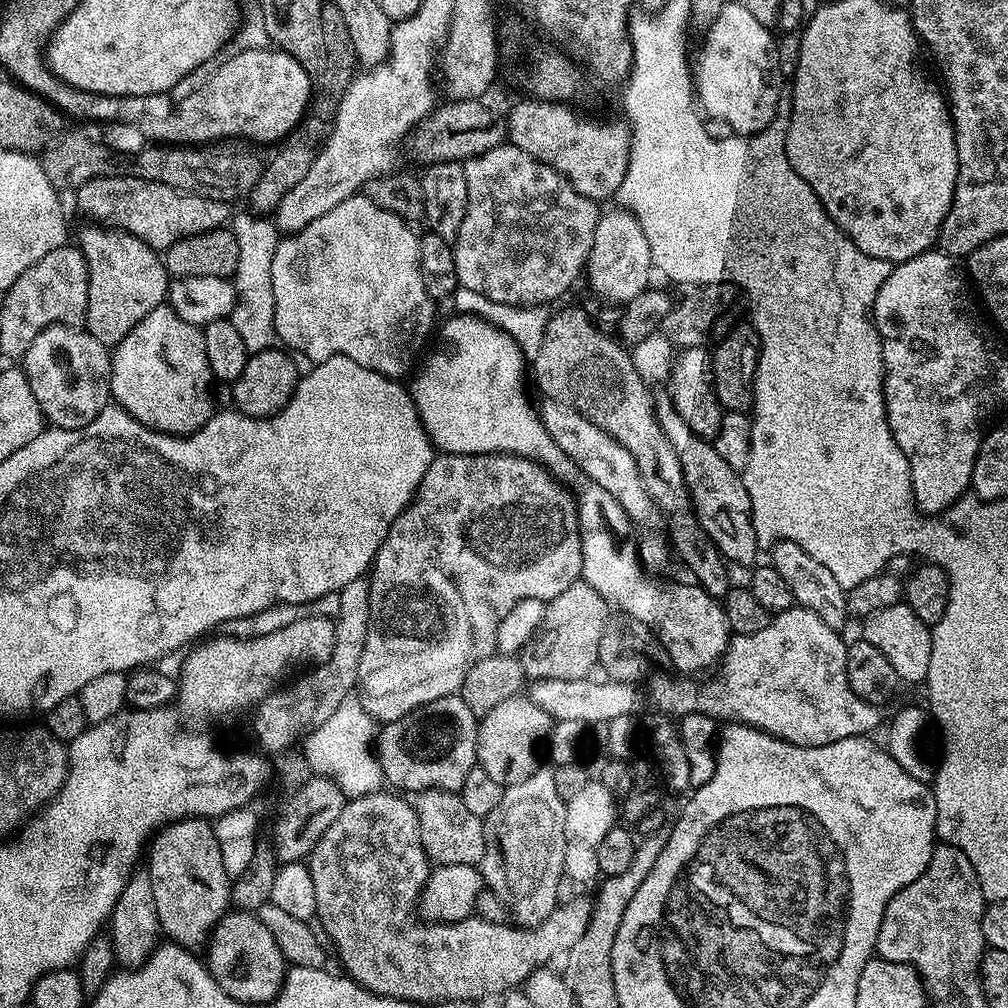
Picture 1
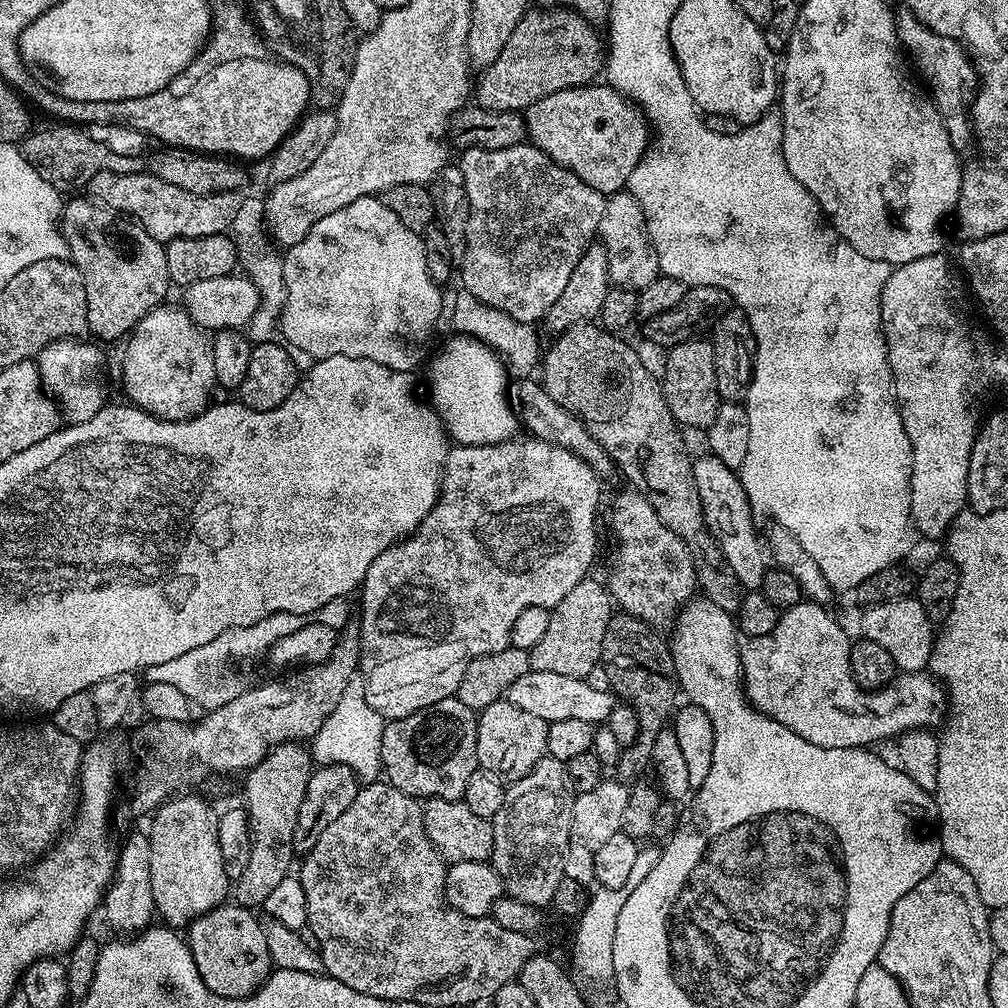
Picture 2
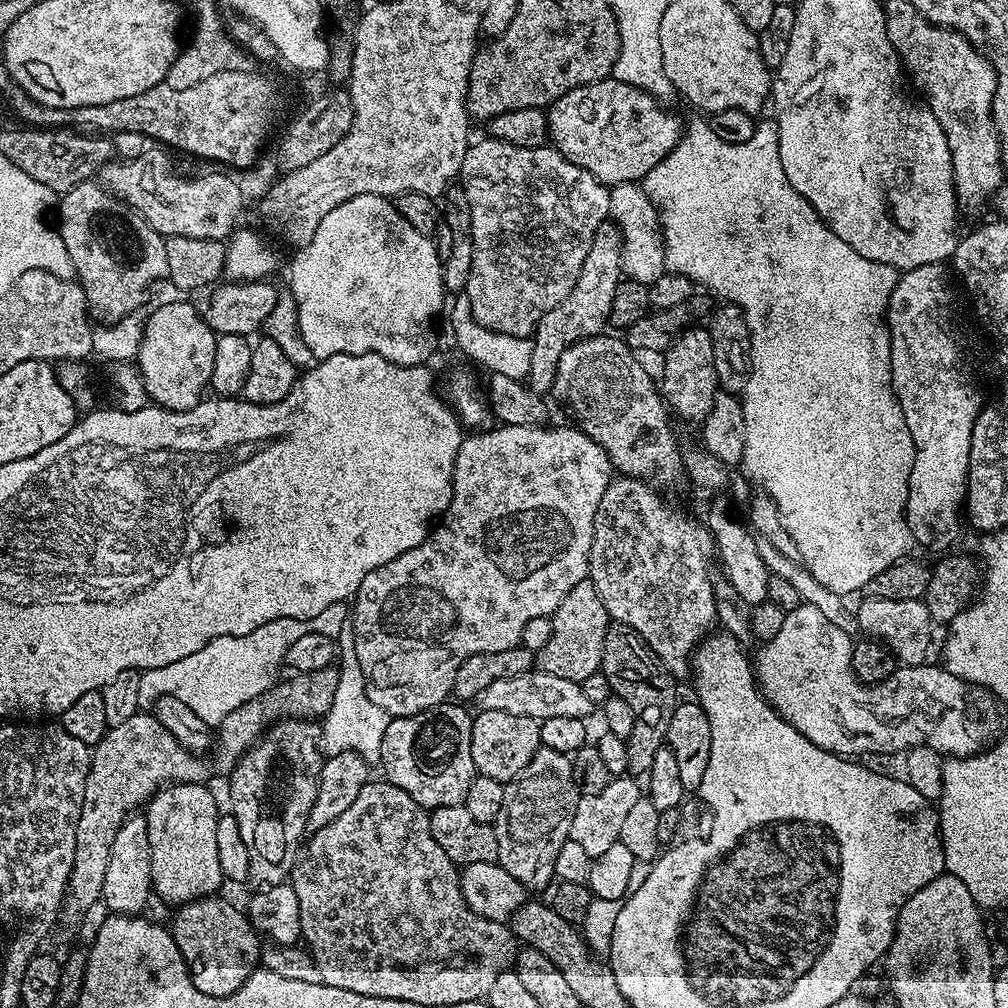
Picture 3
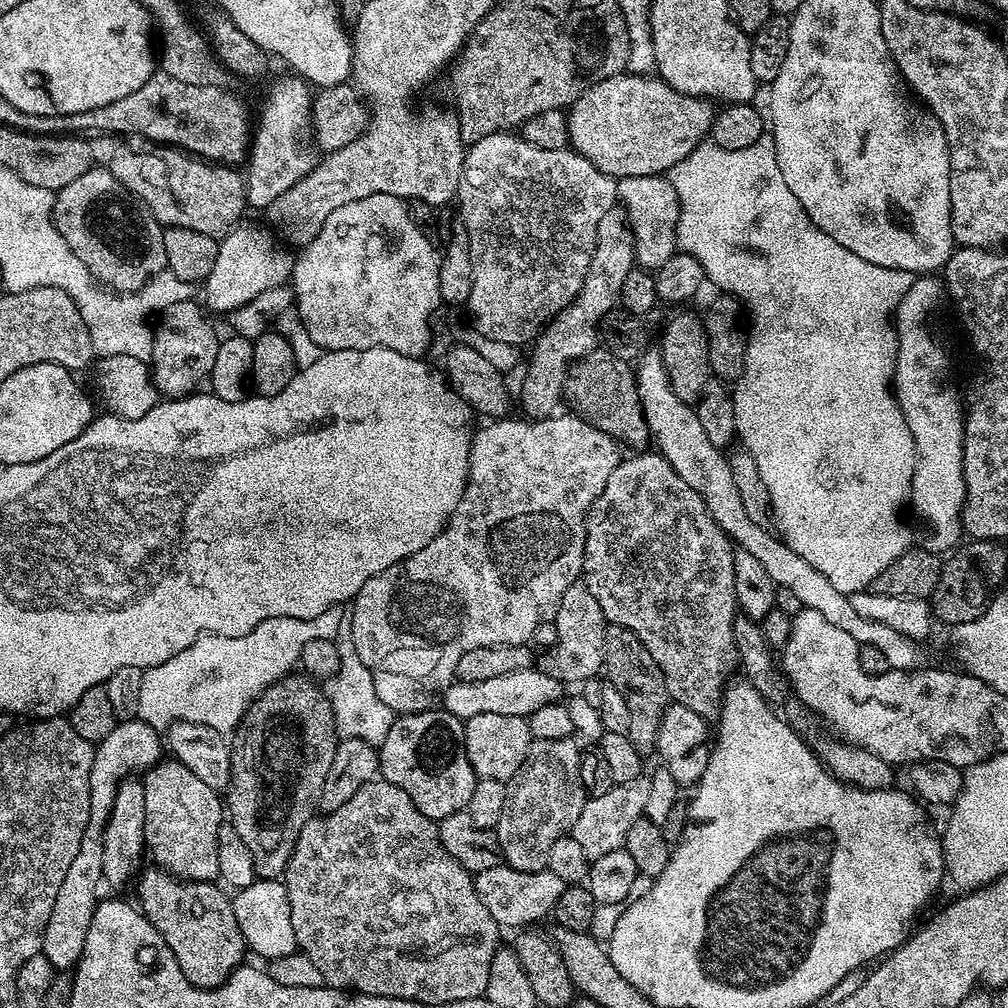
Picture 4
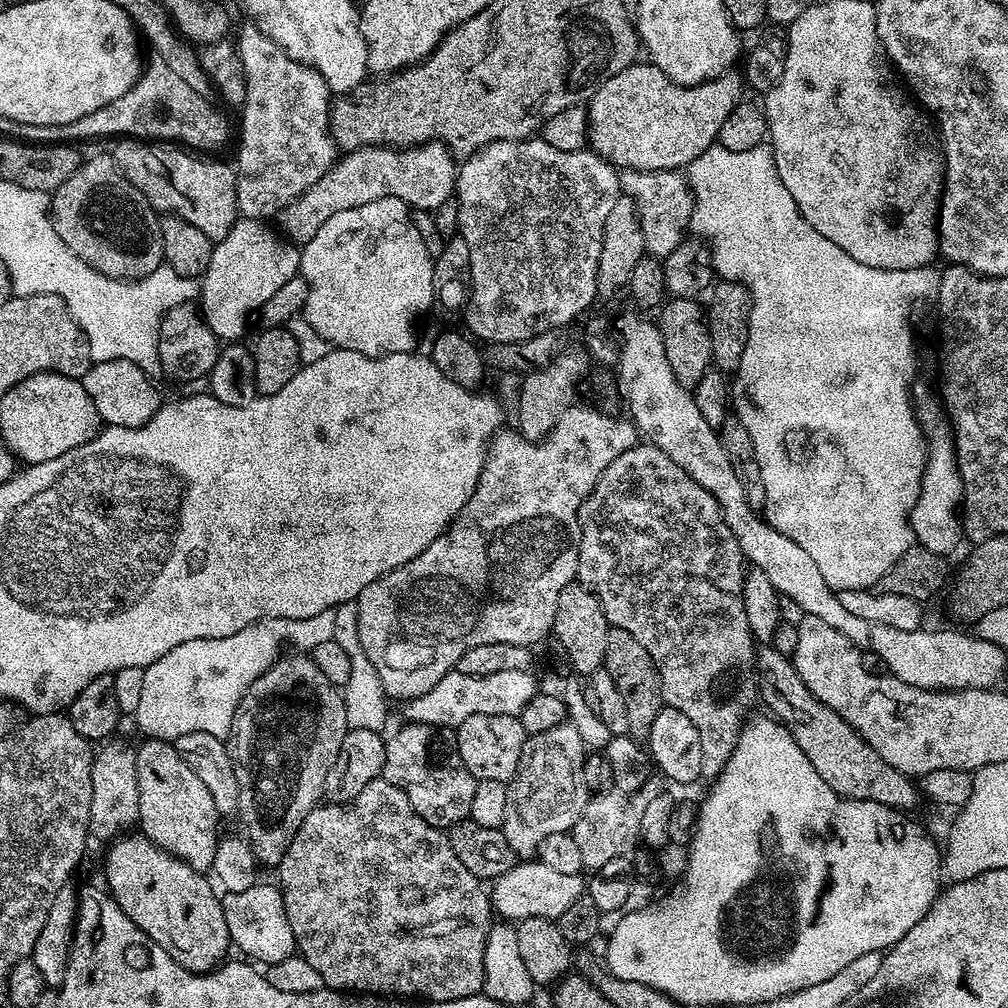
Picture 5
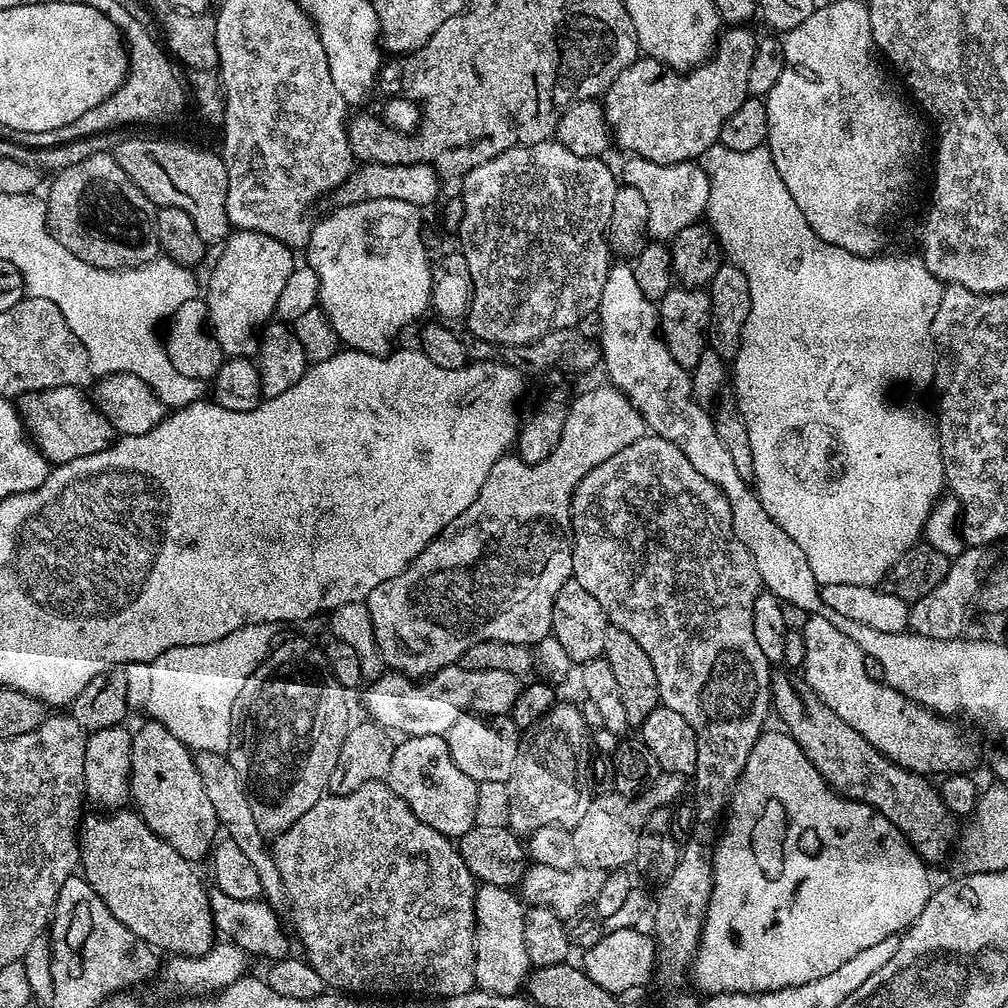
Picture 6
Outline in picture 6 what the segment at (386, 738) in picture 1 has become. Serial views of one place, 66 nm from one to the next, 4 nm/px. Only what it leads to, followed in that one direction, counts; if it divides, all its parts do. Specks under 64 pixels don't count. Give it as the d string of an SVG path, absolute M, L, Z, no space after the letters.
M422 734L401 739L393 747L386 783L406 806L410 806L414 818L426 822L426 826L434 826L438 834L459 838L476 827L478 783L454 766L444 736Z

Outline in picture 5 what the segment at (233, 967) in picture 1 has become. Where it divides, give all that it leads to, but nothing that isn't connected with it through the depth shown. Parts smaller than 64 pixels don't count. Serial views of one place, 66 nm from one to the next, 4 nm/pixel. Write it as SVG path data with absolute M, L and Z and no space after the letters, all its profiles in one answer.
M142 834L132 835L113 839L104 856L103 883L112 900L118 902L126 918L130 918L138 930L154 938L178 966L197 974L213 971L229 955L228 948L230 952L226 914L222 914L220 896L213 881L205 873L195 872L186 862L164 852L157 844L151 844Z

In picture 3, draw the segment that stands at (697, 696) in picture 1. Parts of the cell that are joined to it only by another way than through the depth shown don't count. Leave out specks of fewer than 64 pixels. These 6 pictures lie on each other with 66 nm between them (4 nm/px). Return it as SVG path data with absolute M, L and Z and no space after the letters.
M801 602L798 610L790 610L784 613L782 630L778 630L778 634L774 634L774 638L763 641L759 645L760 649L757 650L756 656L754 652L756 687L760 689L761 694L764 695L764 699L768 701L768 705L782 719L790 722L790 726L794 726L794 730L798 730L798 734L810 738L810 742L814 742L814 746L845 758L864 758L867 752L897 752L897 754L903 754L909 748L926 746L939 752L945 758L955 758L958 756L974 756L978 752L983 752L985 748L991 748L993 744L1001 739L1000 731L1004 728L1004 712L1000 708L1003 707L1001 701L997 700L992 693L987 692L985 688L976 688L973 690L962 678L950 674L948 668L941 666L939 663L936 663L937 665L932 664L933 662L900 666L897 667L894 674L890 674L890 678L886 678L886 682L882 682L881 684L864 684L854 674L852 663L850 662L853 643L853 637L849 633L843 632L838 626L834 626L834 622L830 622L830 618L822 615L822 610Z

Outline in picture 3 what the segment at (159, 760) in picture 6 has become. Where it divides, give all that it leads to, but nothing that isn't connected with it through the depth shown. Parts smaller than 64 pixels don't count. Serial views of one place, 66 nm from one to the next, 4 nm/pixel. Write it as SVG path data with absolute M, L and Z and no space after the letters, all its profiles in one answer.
M170 784L153 794L146 805L148 818L148 837L150 838L150 874L152 875L152 891L161 896L171 906L189 904L202 896L214 896L225 883L222 866L218 866L218 822L222 815L216 809L216 796L203 784Z

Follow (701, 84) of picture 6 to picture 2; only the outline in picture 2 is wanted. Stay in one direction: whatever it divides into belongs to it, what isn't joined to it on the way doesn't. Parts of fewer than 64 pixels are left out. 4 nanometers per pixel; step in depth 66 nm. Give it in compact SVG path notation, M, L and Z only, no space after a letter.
M607 83L563 88L523 109L527 139L553 162L570 170L586 186L611 194L627 189L630 174L650 147L650 125L639 104L633 104Z

